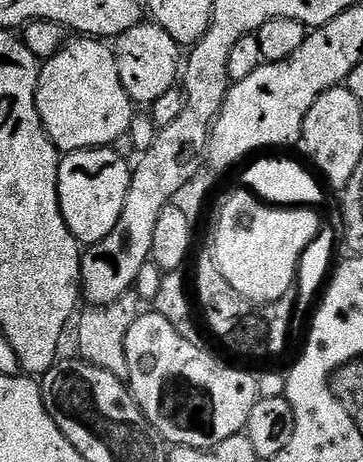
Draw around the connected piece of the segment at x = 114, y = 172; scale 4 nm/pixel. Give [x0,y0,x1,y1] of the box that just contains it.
[58,147,132,245]

